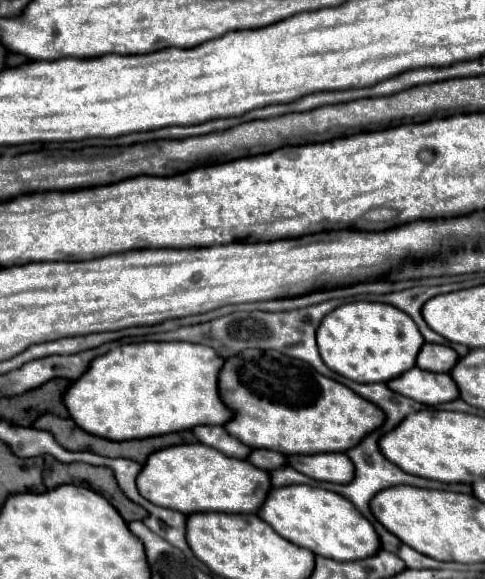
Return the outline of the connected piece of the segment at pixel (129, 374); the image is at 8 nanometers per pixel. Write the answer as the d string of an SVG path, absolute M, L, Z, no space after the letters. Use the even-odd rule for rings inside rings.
M137 342L121 344L103 356L91 360L91 368L73 380L65 394L63 404L79 428L107 440L133 440L161 436L169 432L189 430L199 424L225 424L231 418L229 408L219 400L217 376L221 368L217 352L209 346L191 342Z

